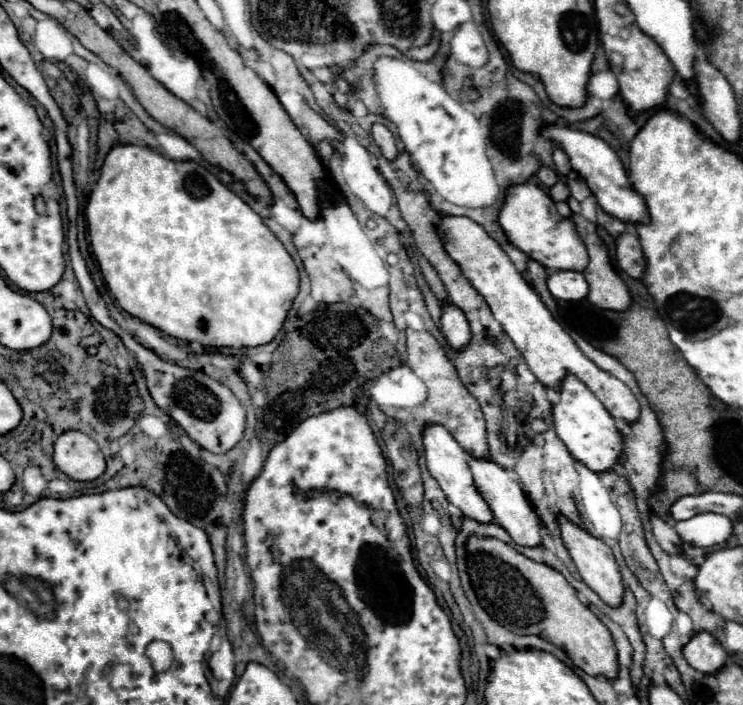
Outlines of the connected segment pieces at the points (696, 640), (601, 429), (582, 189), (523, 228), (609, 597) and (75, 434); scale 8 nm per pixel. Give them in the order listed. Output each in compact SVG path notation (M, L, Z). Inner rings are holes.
M695 632L683 646L683 656L703 674L713 674L727 662L727 652L709 632Z
M567 374L561 380L559 400L553 404L551 414L553 414L553 426L557 436L567 446L567 450L575 460L583 462L593 472L613 470L619 464L623 452L621 432L617 430L613 416L575 374Z
M569 172L569 174L567 174L567 186L569 186L569 190L571 190L571 196L573 196L575 200L579 200L579 202L583 202L585 198L591 196L591 190L587 188L585 180L583 180L577 172Z
M523 182L507 188L505 202L499 210L499 226L507 240L537 260L547 270L583 270L587 266L587 250L579 240L575 226L569 218L561 218L555 210L555 202L535 184Z
M557 514L557 526L559 526L559 530L561 530L563 544L565 544L565 548L569 550L569 556L573 558L573 562L575 562L575 566L577 566L583 582L585 582L595 594L599 594L603 600L607 600L607 604L619 604L625 586L623 586L623 582L621 582L619 566L617 566L617 562L615 562L615 556L613 556L611 548L609 548L603 540L587 534L583 528L579 528L579 526L573 524L573 522L569 522L569 520L567 520L565 516L561 516L561 514Z
M67 430L55 440L53 462L73 480L95 480L105 472L105 458L97 442L79 430Z

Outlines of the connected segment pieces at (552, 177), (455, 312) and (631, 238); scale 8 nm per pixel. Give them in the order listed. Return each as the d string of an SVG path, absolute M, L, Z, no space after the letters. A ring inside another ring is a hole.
M543 166L543 168L539 168L535 176L537 176L537 178L541 180L541 184L545 184L547 188L549 188L549 186L553 186L553 184L559 180L559 176L557 176L551 168L545 168L545 166Z
M447 304L447 308L443 308L441 332L447 338L451 350L455 352L465 350L465 346L471 342L471 330L467 324L467 318L453 304Z
M625 232L615 240L615 260L625 274L633 278L639 278L643 274L643 254L635 234Z

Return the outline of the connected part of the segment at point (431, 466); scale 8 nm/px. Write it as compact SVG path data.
M427 422L423 426L423 448L425 448L425 464L429 474L439 482L441 490L445 492L447 500L451 504L455 504L465 516L475 518L479 522L491 522L491 510L487 508L487 502L479 496L475 484L473 484L473 476L467 468L467 456L471 456L467 450L463 450L457 440L441 426L435 422Z

